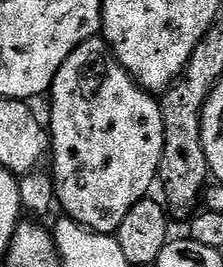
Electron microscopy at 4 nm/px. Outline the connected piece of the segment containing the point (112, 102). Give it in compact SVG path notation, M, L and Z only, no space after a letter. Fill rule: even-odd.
M103 37L86 40L58 68L50 91L52 111L46 117L46 129L50 135L50 173L56 184L56 201L71 221L99 234L115 235L116 229L126 220L130 208L149 197L148 190L158 182L164 125L159 101L149 91L143 90L122 68Z

